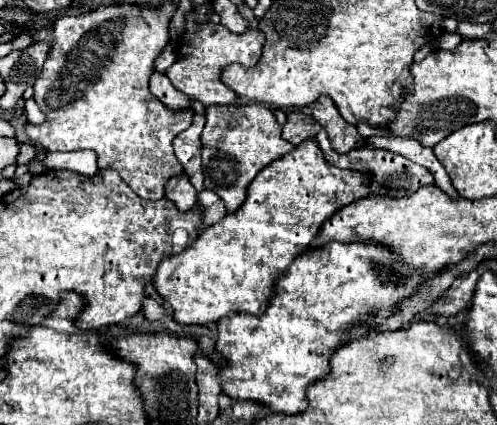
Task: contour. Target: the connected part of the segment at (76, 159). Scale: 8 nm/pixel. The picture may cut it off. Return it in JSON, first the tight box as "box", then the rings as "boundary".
{"box":[39,150,99,176],"boundary":[[[92,150],[47,152],[39,160],[47,170],[73,170],[83,176],[93,176],[99,170],[97,155]]]}

